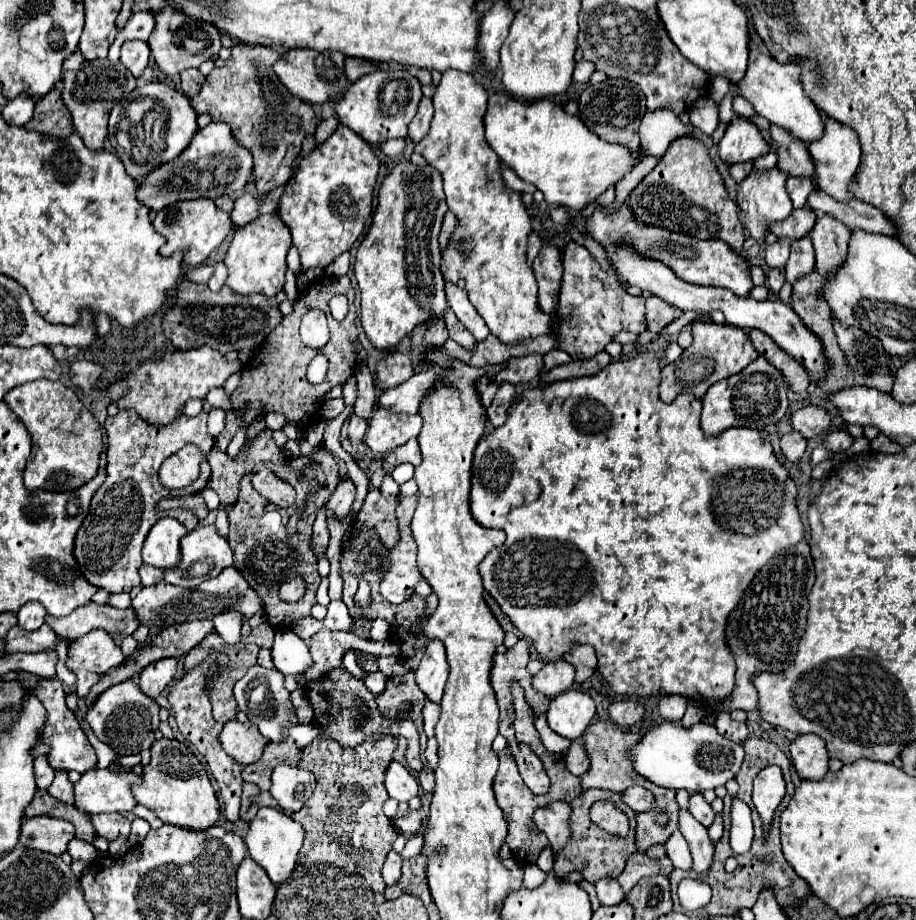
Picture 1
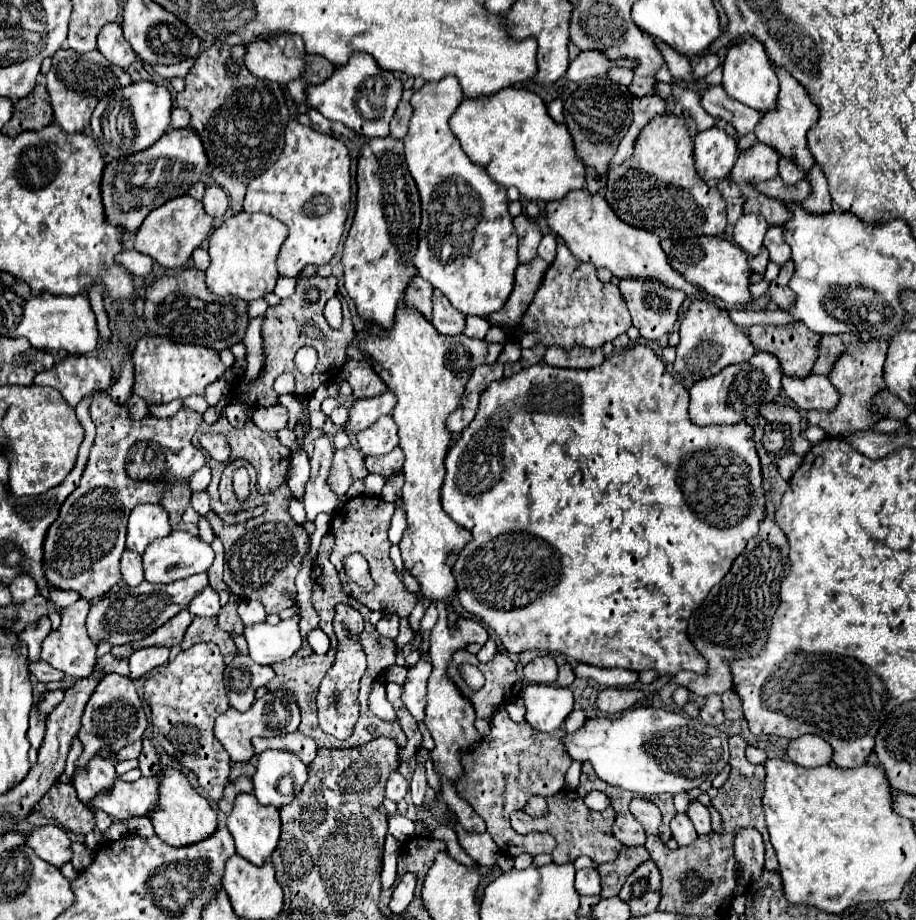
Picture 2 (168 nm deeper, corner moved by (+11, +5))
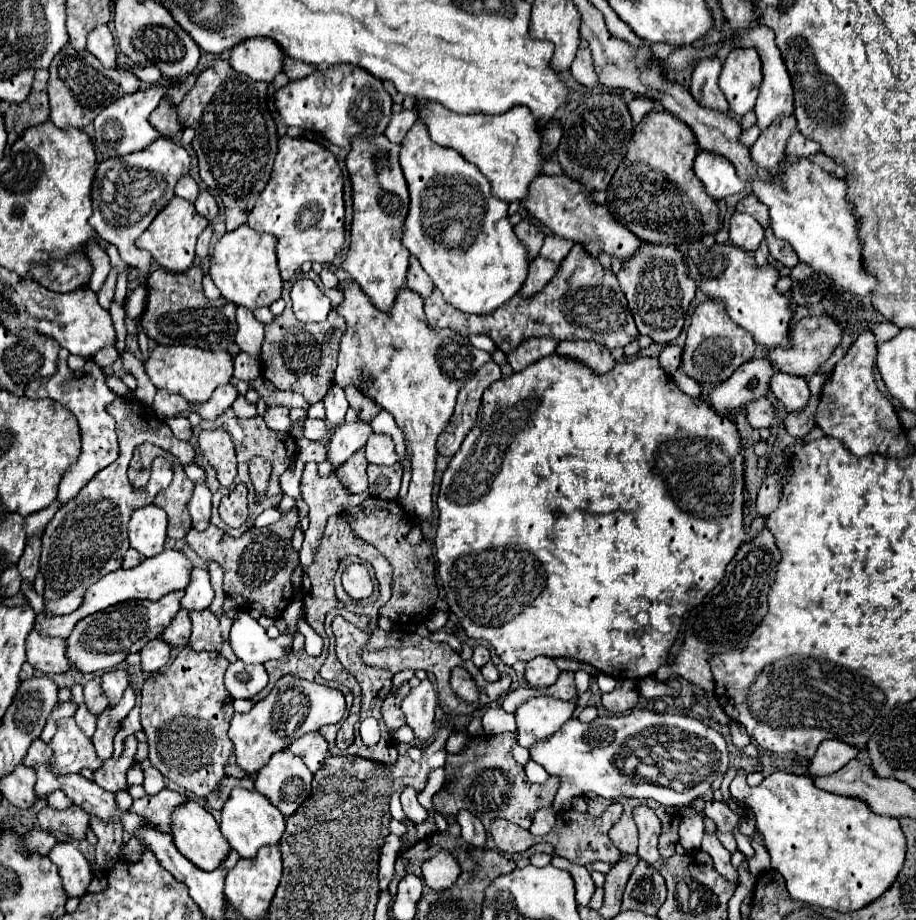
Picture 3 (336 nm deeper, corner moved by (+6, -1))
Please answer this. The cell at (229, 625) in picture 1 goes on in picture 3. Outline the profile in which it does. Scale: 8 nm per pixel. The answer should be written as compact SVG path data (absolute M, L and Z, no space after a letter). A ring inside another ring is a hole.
M193 568L193 578L189 580L189 586L183 590L181 606L187 610L205 610L211 606L213 600L213 588L209 582L209 572L203 568Z

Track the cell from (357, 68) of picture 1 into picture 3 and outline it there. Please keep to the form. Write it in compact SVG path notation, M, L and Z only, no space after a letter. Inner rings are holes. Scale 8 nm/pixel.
M285 58L285 66L283 66L283 74L287 74L289 80L299 80L299 78L305 78L309 74L313 74L315 68L301 62L301 60L291 60L291 58Z

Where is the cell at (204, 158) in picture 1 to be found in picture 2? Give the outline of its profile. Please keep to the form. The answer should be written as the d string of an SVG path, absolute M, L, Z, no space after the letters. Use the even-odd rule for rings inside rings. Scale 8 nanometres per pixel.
M188 126L182 130L170 128L152 148L138 152L128 158L118 158L104 168L102 178L102 198L106 216L112 224L124 230L124 244L132 238L132 234L140 228L142 220L164 202L188 194L190 184L202 180L208 170L208 156L204 152L204 144L200 136Z

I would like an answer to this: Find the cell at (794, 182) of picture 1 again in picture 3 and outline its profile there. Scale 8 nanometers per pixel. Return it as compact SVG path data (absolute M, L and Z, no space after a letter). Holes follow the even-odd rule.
M797 130L791 134L791 138L787 140L787 156L791 160L797 160L797 158L807 158L811 154L817 154L819 152L819 146L817 142L805 138L803 134L799 134Z

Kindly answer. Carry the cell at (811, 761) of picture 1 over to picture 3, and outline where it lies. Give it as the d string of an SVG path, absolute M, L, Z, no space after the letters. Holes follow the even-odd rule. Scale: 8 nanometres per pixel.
M825 740L825 742L821 742L817 754L813 756L813 760L809 764L809 774L813 774L813 776L833 774L833 772L841 770L841 766L845 766L849 760L857 758L859 750L861 748L849 746L845 742Z

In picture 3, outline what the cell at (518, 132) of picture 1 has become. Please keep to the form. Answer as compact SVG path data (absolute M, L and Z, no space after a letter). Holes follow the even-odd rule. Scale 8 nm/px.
M417 102L417 120L427 126L431 140L439 146L457 150L465 160L475 164L479 172L489 180L493 196L513 202L523 200L527 188L535 176L541 174L541 132L535 126L535 118L529 108L515 106L505 114L457 114L441 106L439 102Z

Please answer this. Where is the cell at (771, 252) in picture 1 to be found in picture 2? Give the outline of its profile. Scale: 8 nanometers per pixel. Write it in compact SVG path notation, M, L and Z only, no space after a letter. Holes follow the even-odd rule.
M742 214L734 228L734 242L746 250L748 254L756 256L760 254L762 242L764 242L764 232L768 230L768 222L760 214Z

